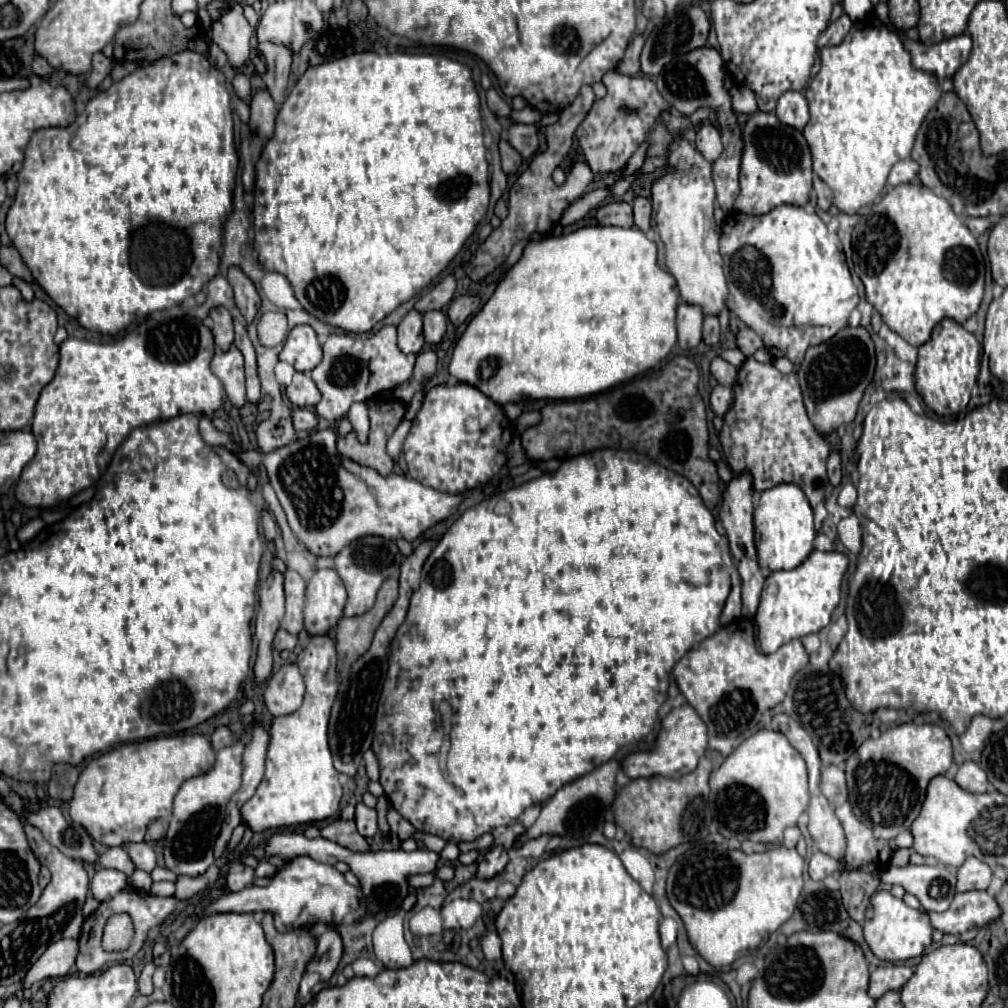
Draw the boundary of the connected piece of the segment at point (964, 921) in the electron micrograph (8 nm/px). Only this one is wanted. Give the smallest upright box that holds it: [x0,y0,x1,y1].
[929,891,1001,935]

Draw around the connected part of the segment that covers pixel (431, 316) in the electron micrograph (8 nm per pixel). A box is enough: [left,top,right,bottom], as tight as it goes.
[423,311,447,347]

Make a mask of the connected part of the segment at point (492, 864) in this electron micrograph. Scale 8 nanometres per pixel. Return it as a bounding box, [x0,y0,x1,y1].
[477,847,509,879]

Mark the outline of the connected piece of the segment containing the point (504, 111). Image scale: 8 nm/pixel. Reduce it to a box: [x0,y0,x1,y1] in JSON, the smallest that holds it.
[487,88,511,117]

